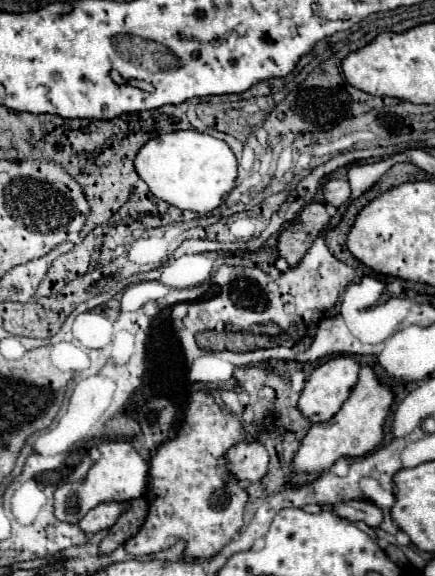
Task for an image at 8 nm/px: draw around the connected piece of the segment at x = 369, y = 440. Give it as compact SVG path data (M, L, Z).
M363 366L359 372L359 382L353 388L351 396L345 400L345 404L341 406L341 410L329 422L313 424L309 434L303 438L301 448L293 458L293 474L289 476L289 480L295 486L301 486L301 484L317 478L321 472L329 470L337 458L365 456L367 452L377 448L383 440L383 434L385 434L383 428L385 428L385 420L391 412L393 400L395 400L393 388L385 386L381 382L381 378L373 370L373 366Z

